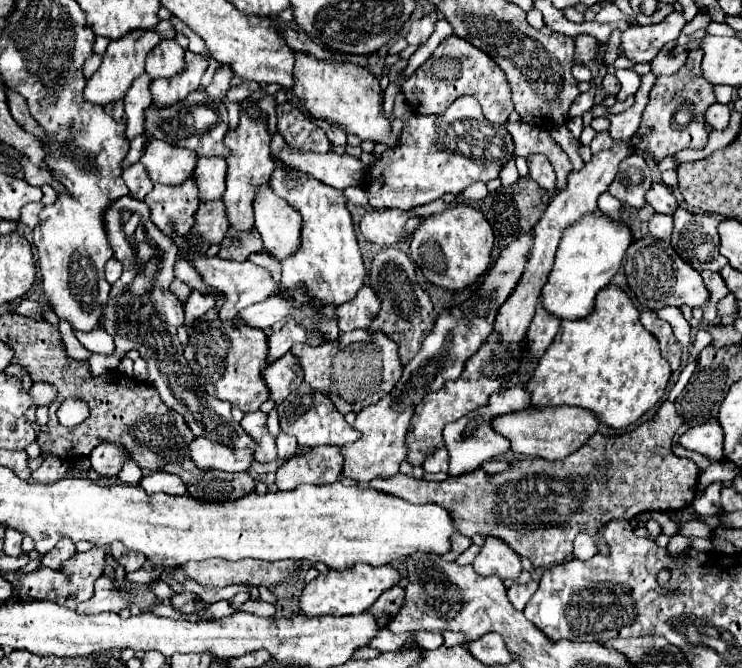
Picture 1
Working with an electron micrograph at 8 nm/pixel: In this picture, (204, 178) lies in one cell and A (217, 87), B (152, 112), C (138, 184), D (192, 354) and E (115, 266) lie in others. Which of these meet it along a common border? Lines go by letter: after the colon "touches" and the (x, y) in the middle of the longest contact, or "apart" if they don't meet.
A: apart
B: touches (212, 155)
C: apart
D: apart
E: apart

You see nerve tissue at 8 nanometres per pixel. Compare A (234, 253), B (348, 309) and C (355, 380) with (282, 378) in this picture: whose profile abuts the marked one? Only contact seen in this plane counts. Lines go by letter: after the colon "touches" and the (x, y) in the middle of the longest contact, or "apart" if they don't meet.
A: apart
B: apart
C: touches (300, 364)

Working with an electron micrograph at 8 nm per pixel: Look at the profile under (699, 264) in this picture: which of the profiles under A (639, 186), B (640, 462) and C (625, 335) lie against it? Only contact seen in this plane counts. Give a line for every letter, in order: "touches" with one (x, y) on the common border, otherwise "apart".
A: apart
B: apart
C: apart

